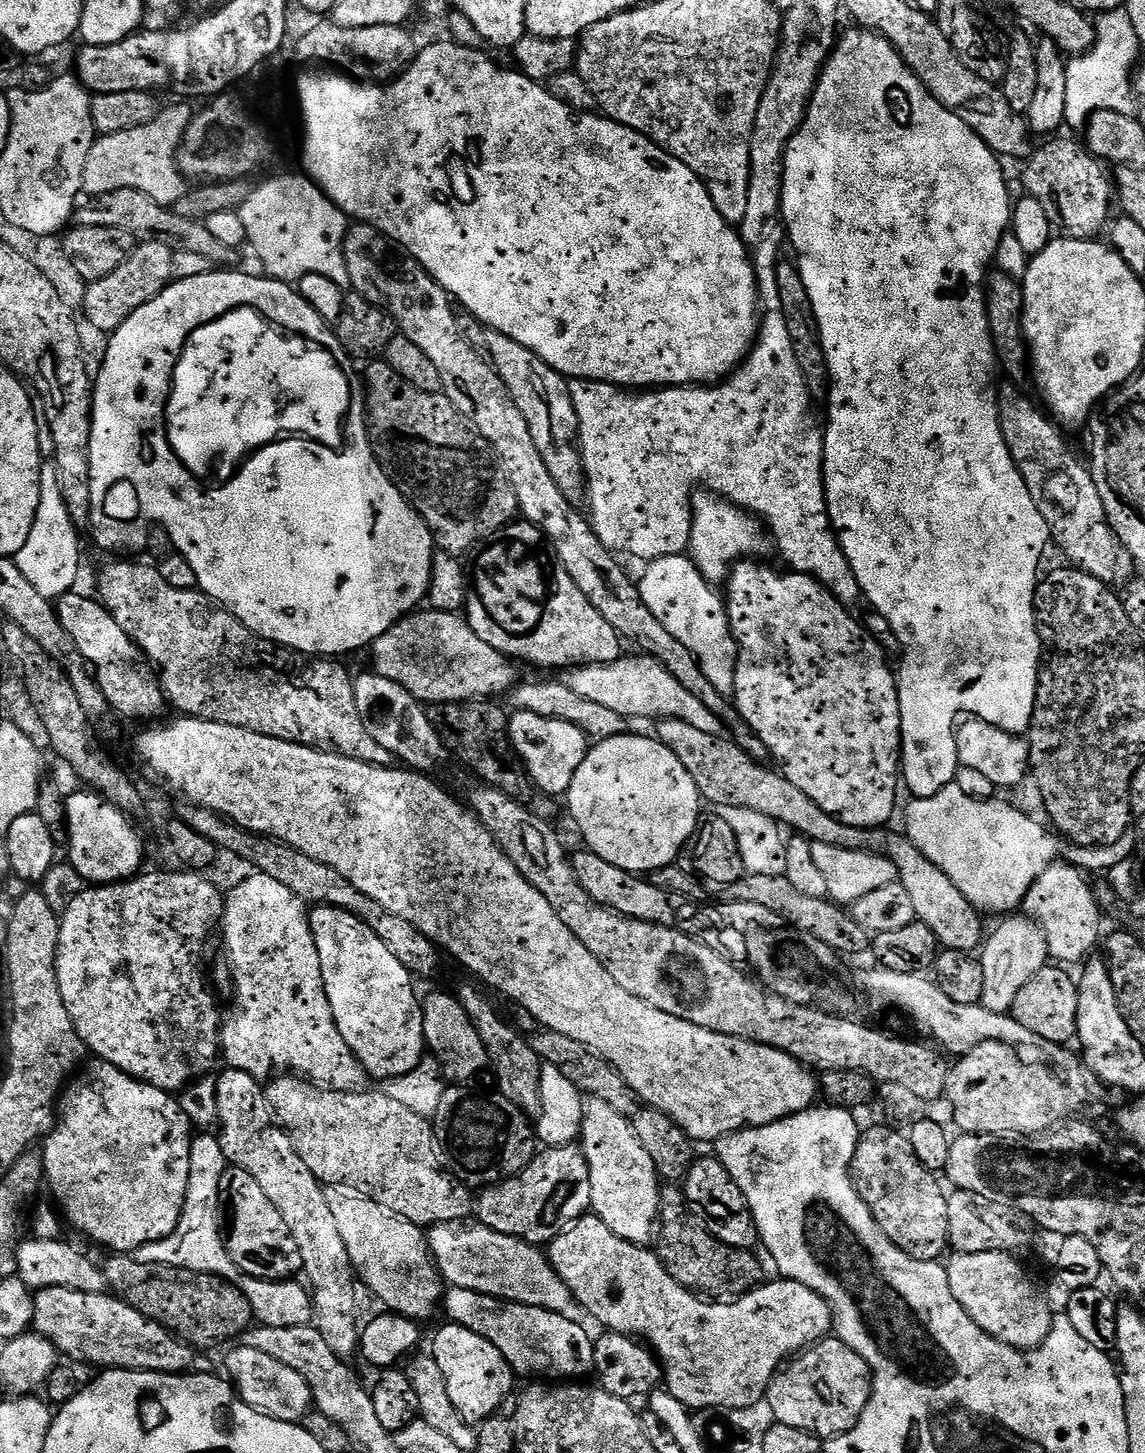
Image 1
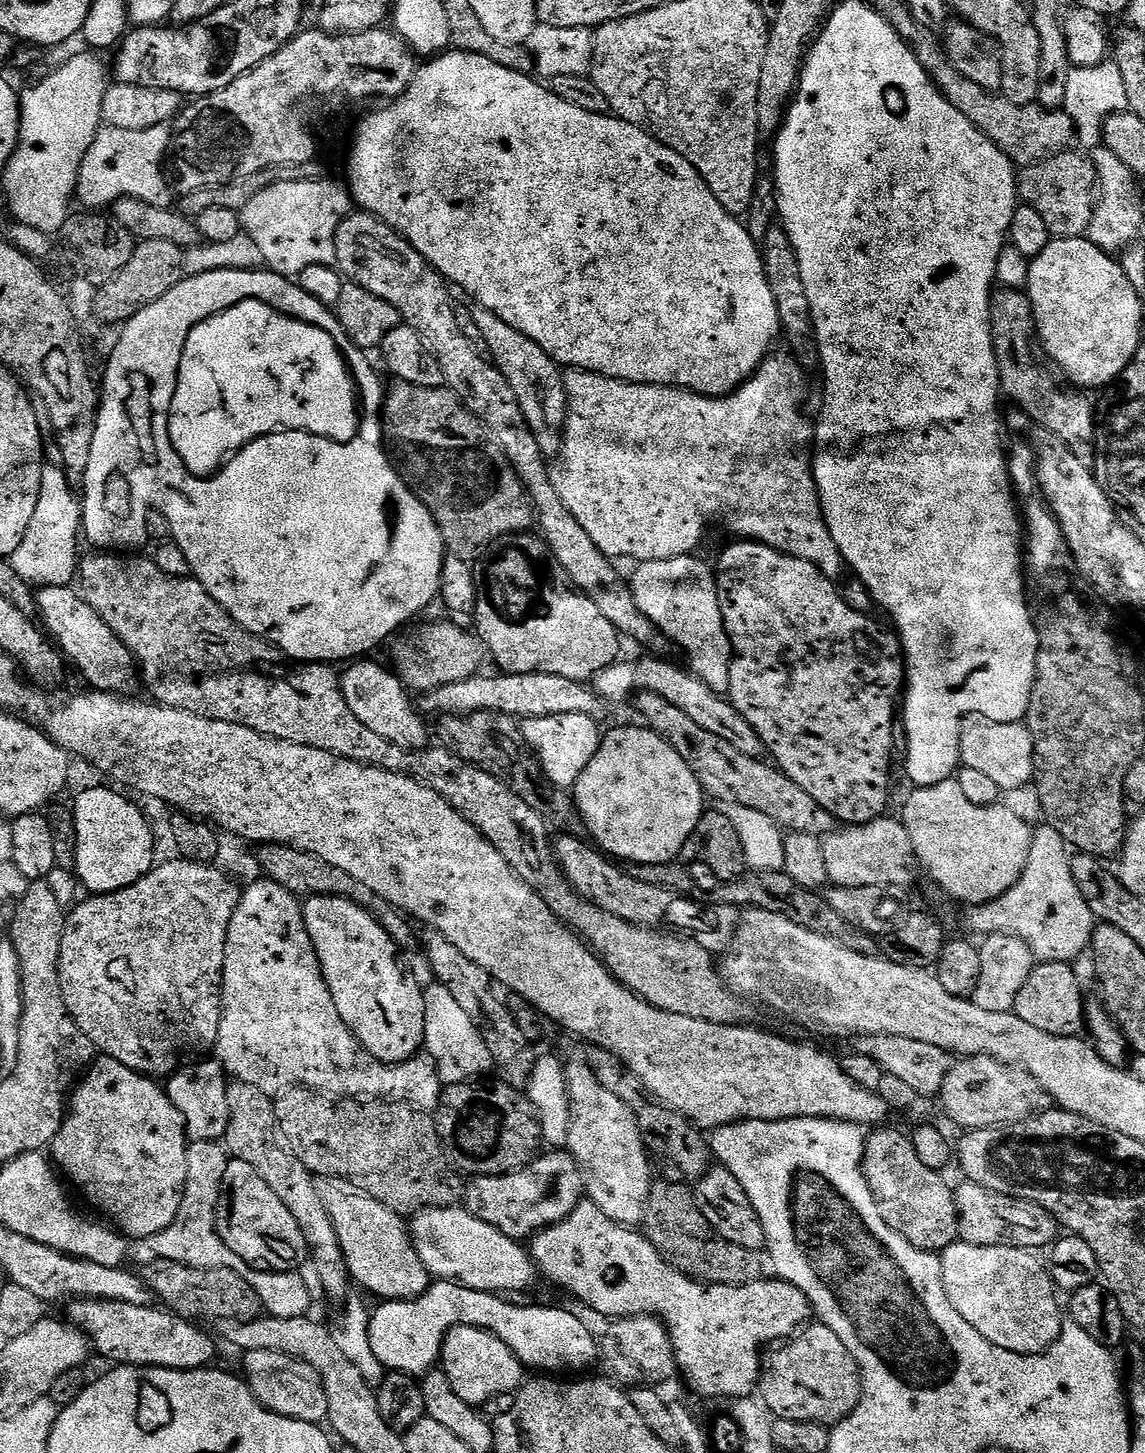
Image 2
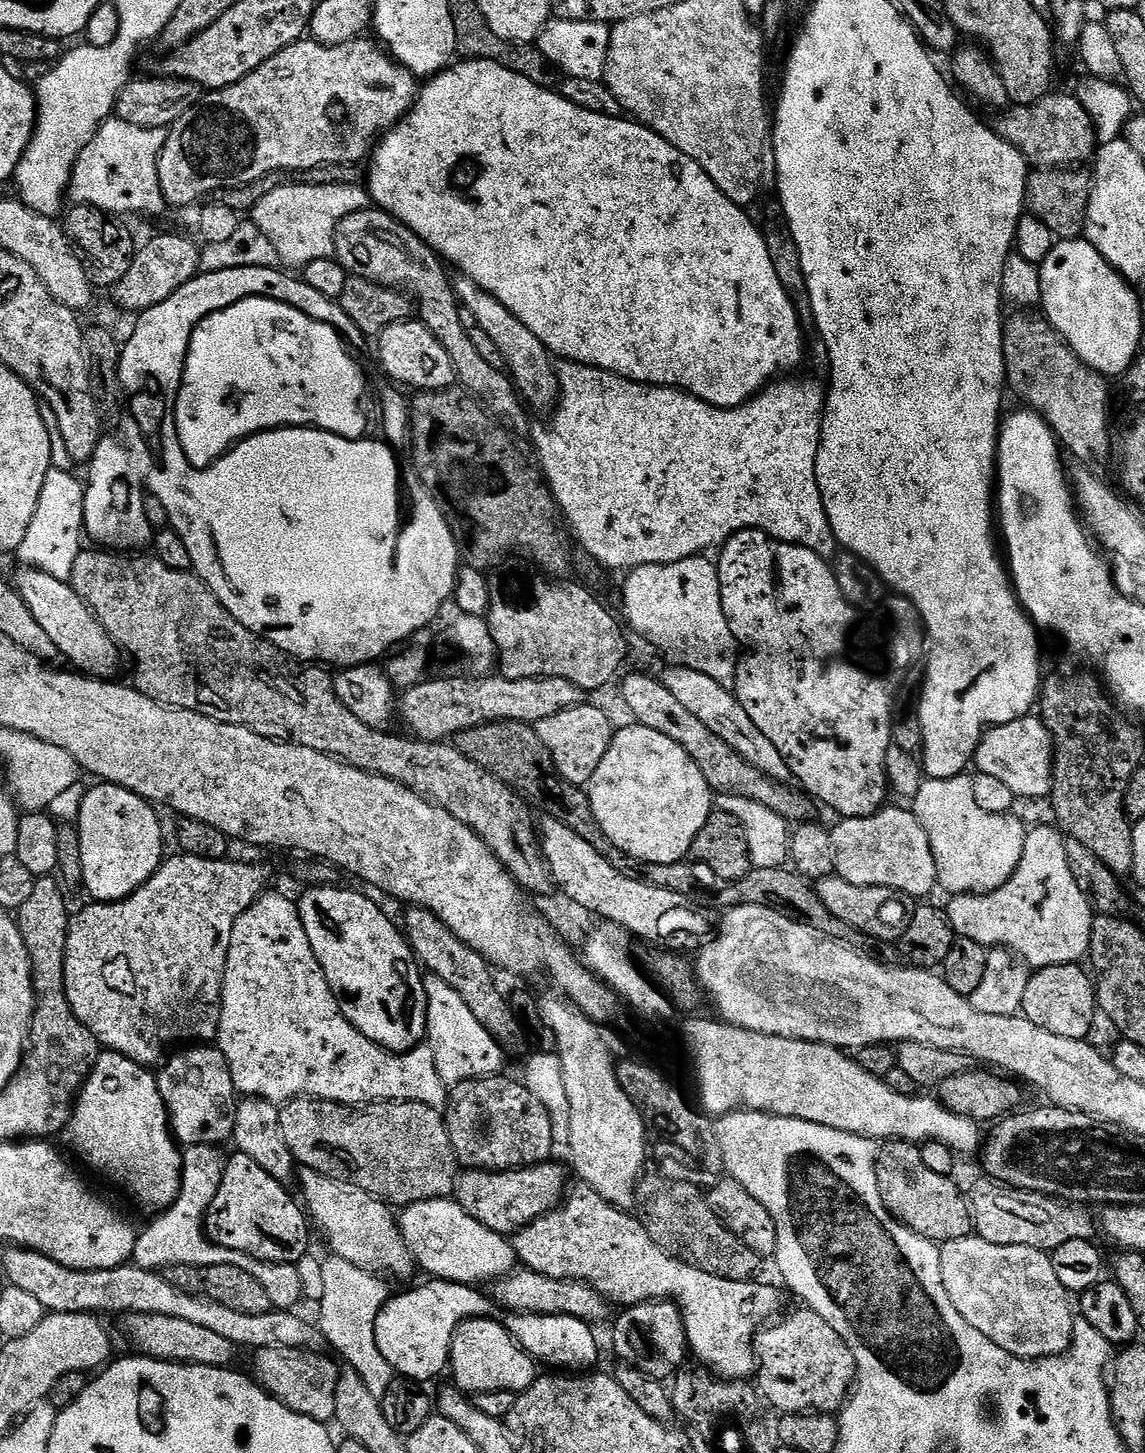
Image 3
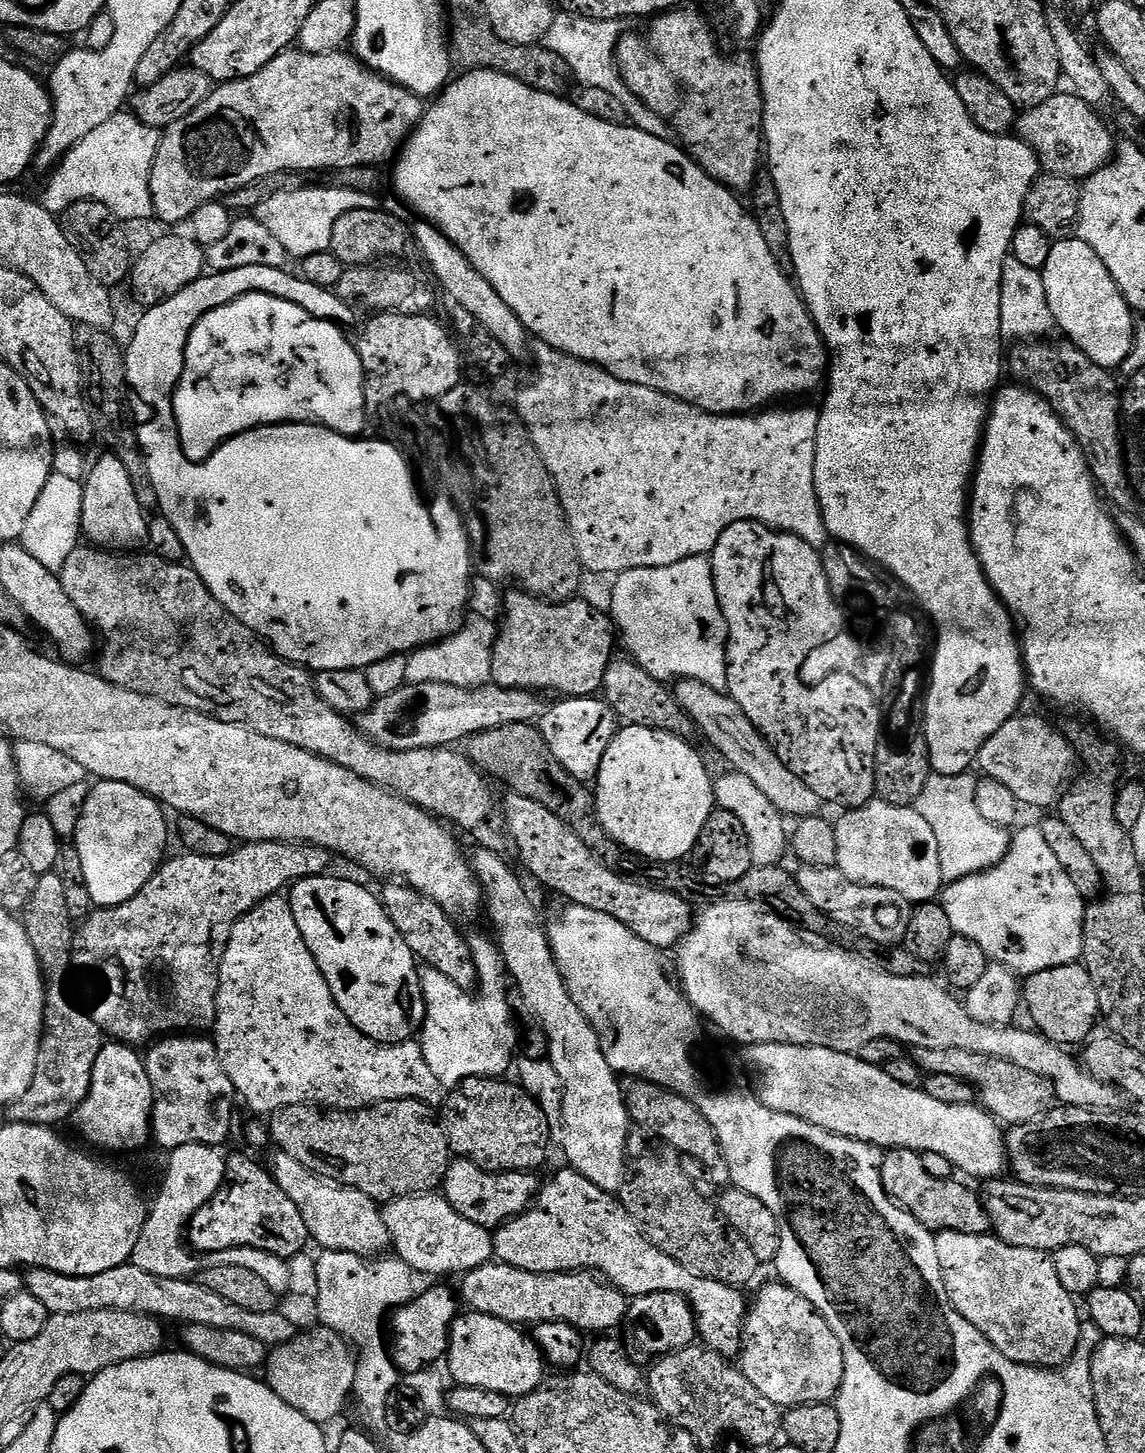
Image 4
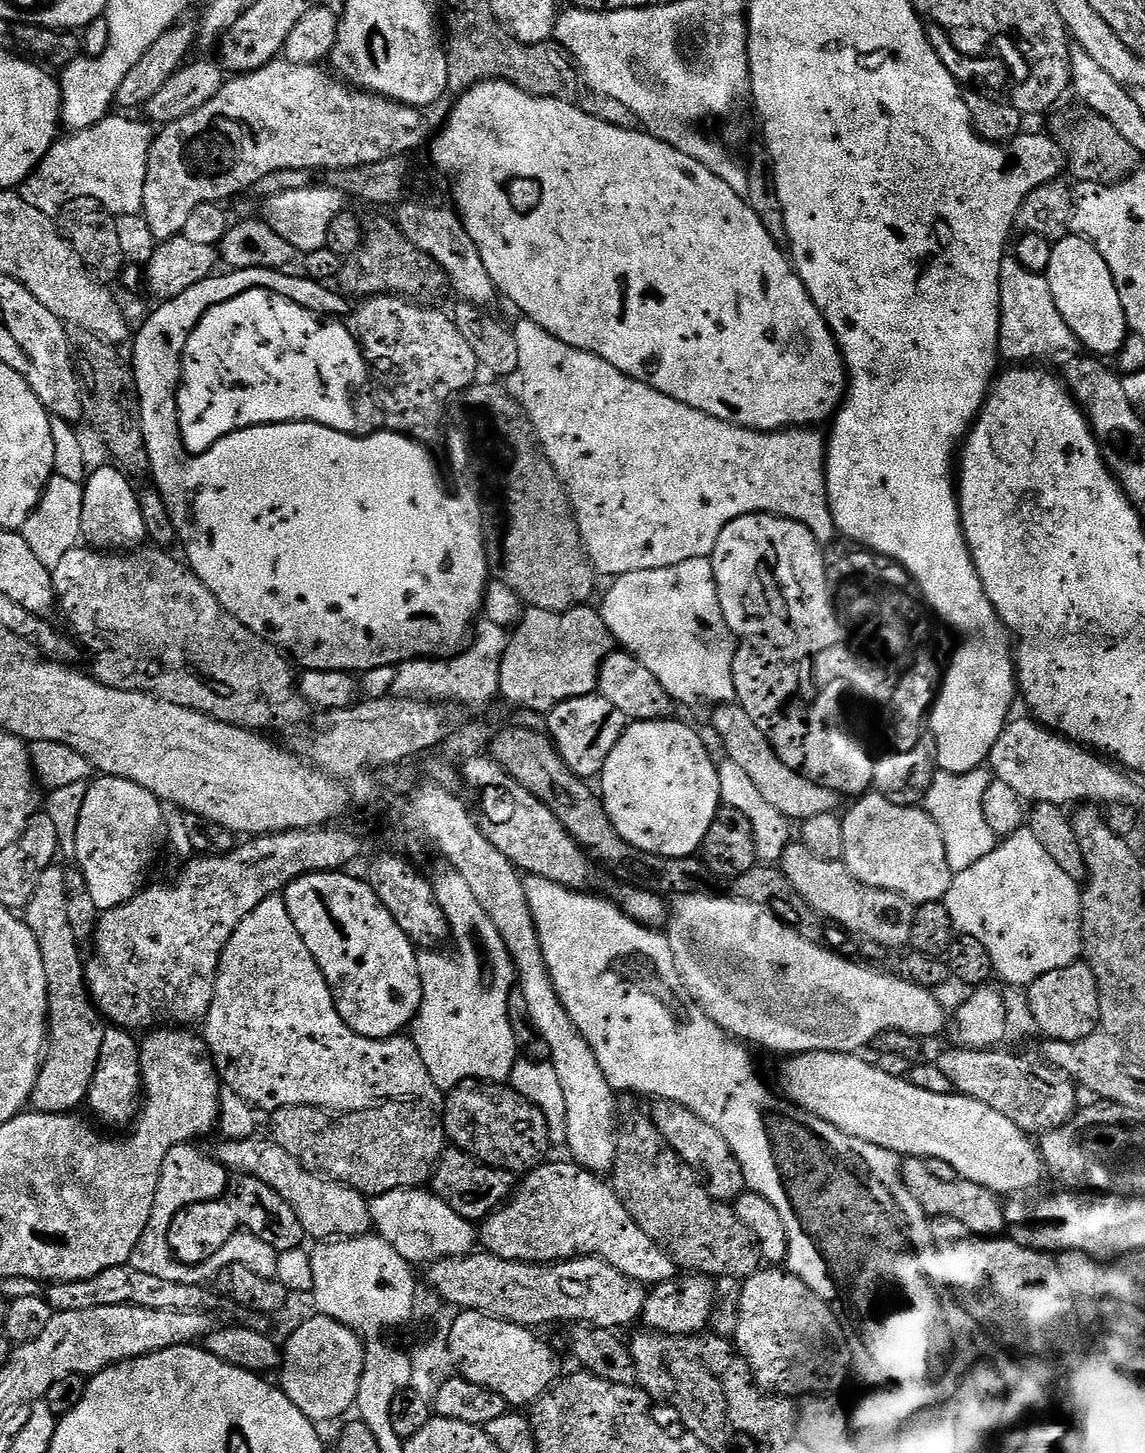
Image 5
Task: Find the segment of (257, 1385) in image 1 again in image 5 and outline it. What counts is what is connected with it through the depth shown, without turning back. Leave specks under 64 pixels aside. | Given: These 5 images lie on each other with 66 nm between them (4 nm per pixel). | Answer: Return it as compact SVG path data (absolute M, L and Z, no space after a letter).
M312 1314L289 1334L288 1345L283 1345L278 1387L308 1420L336 1420L356 1407L364 1362L364 1342L359 1333L334 1318Z

